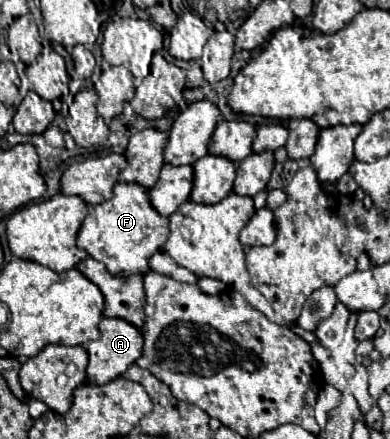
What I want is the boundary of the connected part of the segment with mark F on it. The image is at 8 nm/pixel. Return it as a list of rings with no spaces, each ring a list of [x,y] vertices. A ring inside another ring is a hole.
[[[118,182],[114,186],[112,198],[88,208],[86,218],[78,230],[76,246],[84,250],[90,258],[102,262],[106,270],[114,276],[132,276],[134,272],[150,272],[148,260],[152,254],[160,252],[168,240],[168,218],[160,216],[148,200],[148,190],[138,184]]]

